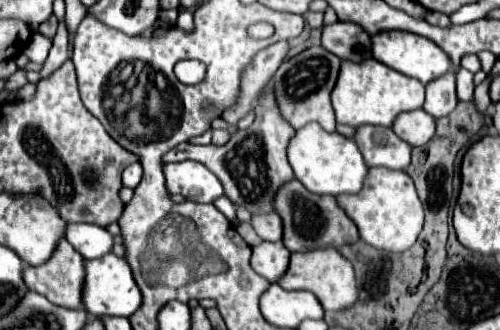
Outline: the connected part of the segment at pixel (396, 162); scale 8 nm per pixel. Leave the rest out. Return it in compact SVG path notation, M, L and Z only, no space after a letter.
M357 128L355 142L369 168L385 166L391 170L407 170L407 166L411 164L411 146L389 128Z

